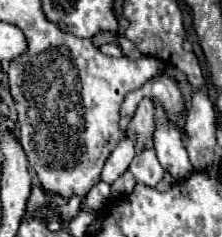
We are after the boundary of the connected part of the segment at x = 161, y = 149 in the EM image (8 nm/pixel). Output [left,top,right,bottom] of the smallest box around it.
[154,126,194,180]

